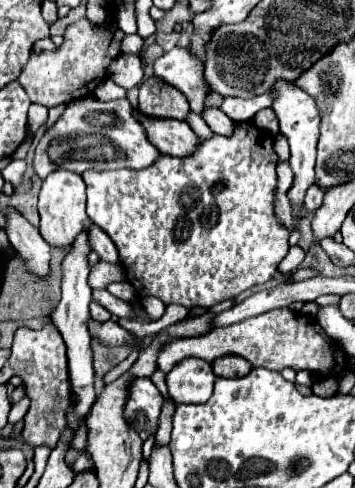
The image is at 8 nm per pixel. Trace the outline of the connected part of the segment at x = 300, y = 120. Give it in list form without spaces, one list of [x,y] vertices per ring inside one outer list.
[[[281,80],[273,86],[275,90],[275,102],[273,102],[273,112],[277,114],[279,120],[279,130],[281,134],[285,134],[289,146],[291,146],[291,170],[295,174],[293,186],[289,190],[289,198],[293,202],[293,208],[299,210],[303,206],[303,198],[309,186],[313,186],[313,174],[315,174],[315,146],[317,146],[317,138],[319,138],[319,124],[321,124],[321,114],[319,108],[315,104],[315,98],[309,96],[305,90]]]

